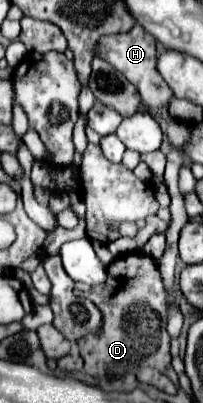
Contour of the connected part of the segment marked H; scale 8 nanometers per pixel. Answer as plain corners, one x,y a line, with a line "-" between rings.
136,24
130,32
110,34
100,38
98,56
108,64
112,64
116,70
120,70
138,88
140,98
148,108
158,108
158,110
168,108
168,102
172,100
174,94
156,70
156,40
150,34
146,34
146,30
140,24

